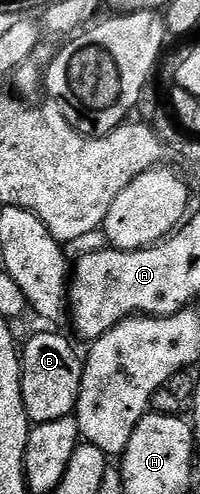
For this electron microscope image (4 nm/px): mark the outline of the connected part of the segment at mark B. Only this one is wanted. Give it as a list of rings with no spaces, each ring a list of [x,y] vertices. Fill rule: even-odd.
[[[36,333],[29,339],[25,345],[22,345],[22,356],[20,357],[20,390],[22,391],[22,403],[24,410],[32,425],[41,425],[42,423],[54,423],[54,419],[62,419],[63,417],[73,416],[76,412],[76,404],[78,403],[78,391],[82,387],[82,371],[84,363],[81,354],[76,354],[76,349],[63,337],[60,333]]]

